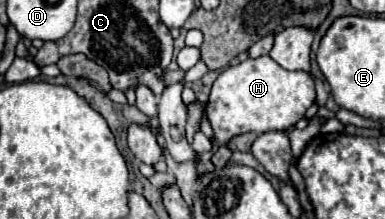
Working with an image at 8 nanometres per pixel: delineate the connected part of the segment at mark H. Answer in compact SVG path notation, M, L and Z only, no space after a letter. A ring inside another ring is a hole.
M261 56L261 58L255 58L255 60L247 58L245 62L241 62L237 66L229 66L227 70L223 70L219 74L219 78L213 82L205 112L207 112L207 118L213 126L217 142L227 144L233 136L239 136L239 134L245 134L245 132L263 134L263 132L269 132L269 130L289 130L291 126L295 126L305 116L305 112L313 104L315 104L315 82L313 82L311 74L289 72L289 70L281 68L269 56Z

